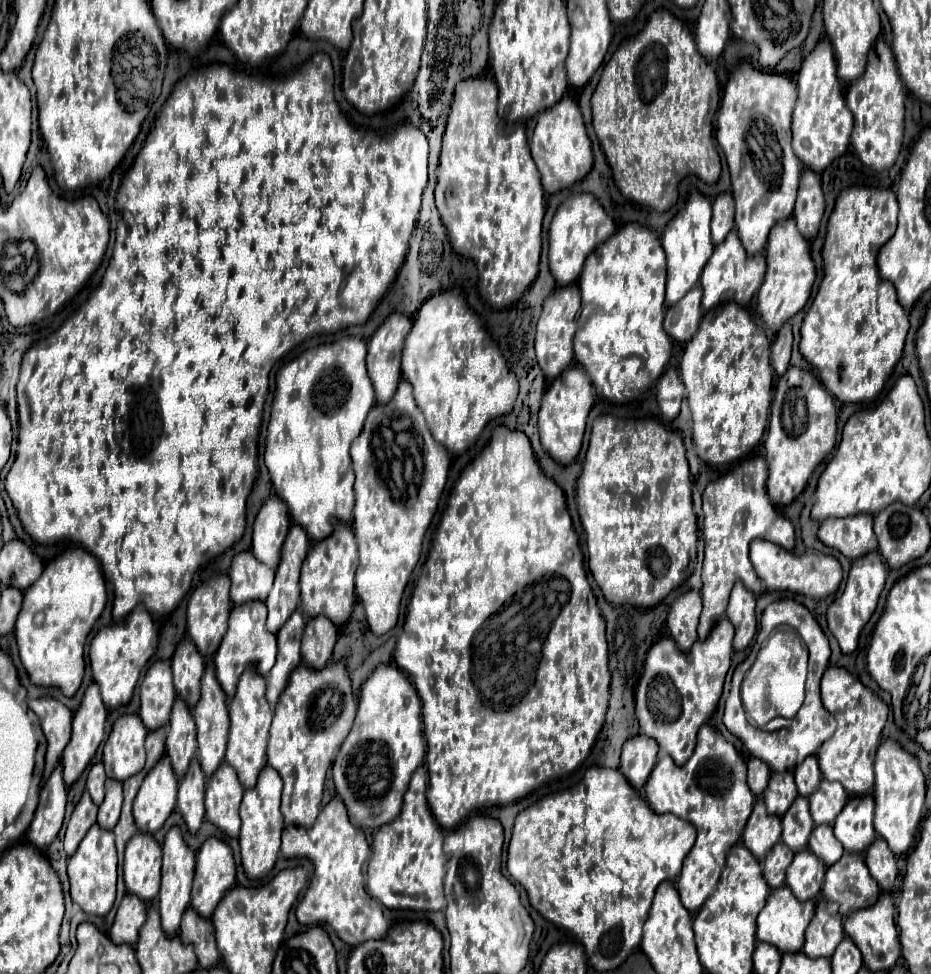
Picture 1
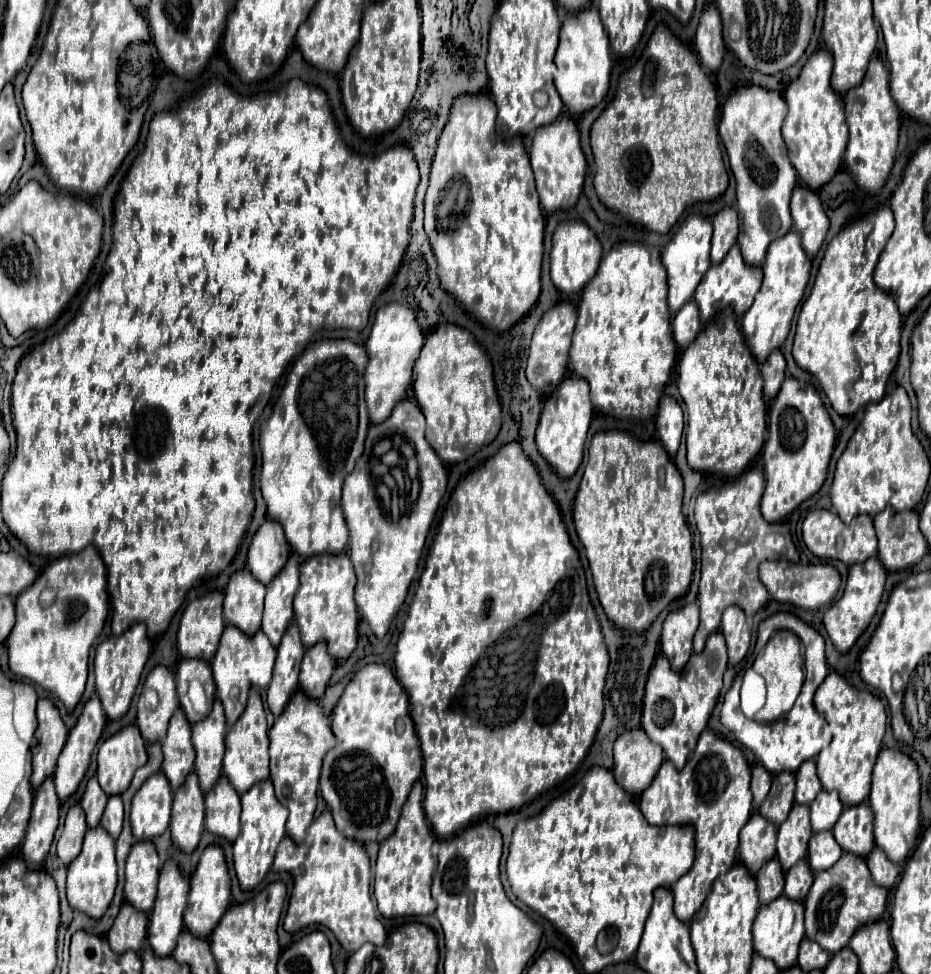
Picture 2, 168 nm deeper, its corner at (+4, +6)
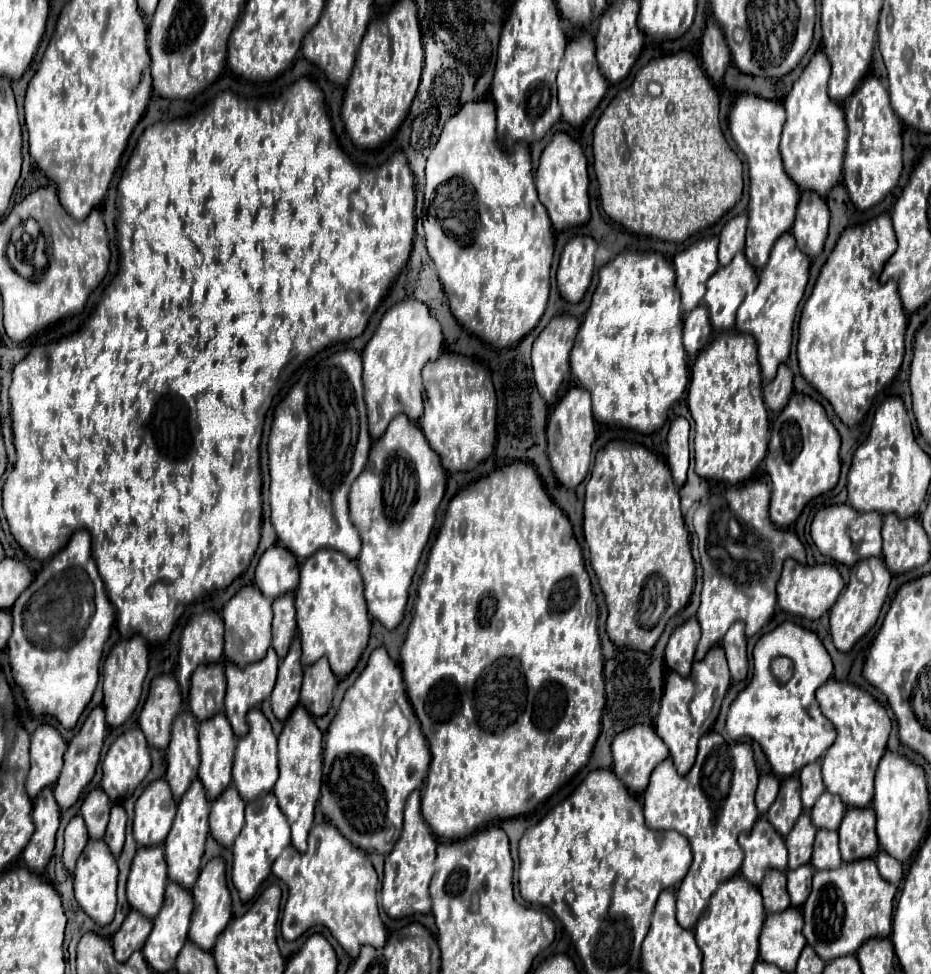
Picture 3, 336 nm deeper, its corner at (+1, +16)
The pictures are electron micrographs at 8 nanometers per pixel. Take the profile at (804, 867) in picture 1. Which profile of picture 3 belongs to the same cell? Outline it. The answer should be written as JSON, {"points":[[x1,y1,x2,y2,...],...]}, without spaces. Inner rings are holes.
{"points":[[811,864,799,866,797,870,787,872,787,890,791,896,791,906,801,908,811,894,811,878,813,878,813,868]]}

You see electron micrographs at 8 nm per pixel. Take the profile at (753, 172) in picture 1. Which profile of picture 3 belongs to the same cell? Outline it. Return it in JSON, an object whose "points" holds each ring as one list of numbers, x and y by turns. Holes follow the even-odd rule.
{"points":[[741,94,729,112,729,130,737,148,747,156,749,164,749,226,747,226,747,246,745,256,749,264,761,272,769,260,775,240,791,230,795,220,795,208,799,202,799,190,795,182,787,176,781,154,779,140,785,122,785,112,779,102,757,98,753,94]]}

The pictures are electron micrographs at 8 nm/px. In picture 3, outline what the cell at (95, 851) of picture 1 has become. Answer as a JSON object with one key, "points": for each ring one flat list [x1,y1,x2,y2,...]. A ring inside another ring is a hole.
{"points":[[103,840,99,842,89,842,83,856,77,860,75,868,75,900,77,904,85,910,85,914,95,920,99,926,107,926,115,918,115,908,117,908,117,860,109,852]]}

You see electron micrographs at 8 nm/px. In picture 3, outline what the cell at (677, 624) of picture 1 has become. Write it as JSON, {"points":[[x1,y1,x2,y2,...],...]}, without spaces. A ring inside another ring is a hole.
{"points":[[693,618,679,626,673,636,669,638,667,650,665,650,665,662,669,670,675,670,681,676,691,674,691,664,695,658,695,648,699,642,699,622]]}

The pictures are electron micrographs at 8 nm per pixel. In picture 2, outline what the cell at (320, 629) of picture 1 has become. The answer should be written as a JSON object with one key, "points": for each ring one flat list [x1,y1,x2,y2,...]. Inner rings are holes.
{"points":[[320,640,306,648,300,668,300,690,310,698,322,698,334,672,334,658,328,654,326,642]]}

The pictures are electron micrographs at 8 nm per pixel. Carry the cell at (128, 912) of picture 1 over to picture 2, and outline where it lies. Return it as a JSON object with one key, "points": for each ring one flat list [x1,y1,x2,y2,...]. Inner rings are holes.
{"points":[[124,902,106,938,116,954,122,954,126,950,140,952,146,942,146,930,148,930,148,914]]}

